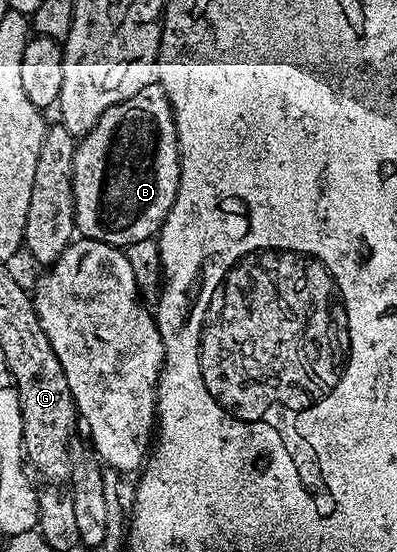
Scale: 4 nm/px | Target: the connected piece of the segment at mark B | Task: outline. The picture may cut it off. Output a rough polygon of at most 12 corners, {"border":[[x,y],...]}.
{"border":[[146,85],[72,159],[74,228],[154,237],[180,187],[174,112]]}

